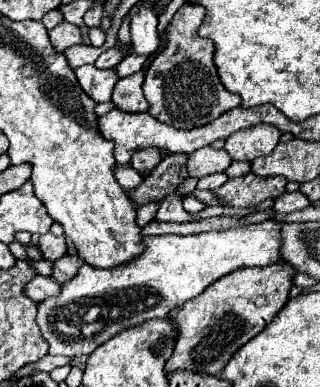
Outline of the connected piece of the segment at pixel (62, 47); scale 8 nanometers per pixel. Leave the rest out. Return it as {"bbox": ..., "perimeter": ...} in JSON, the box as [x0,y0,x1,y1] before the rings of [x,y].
{"bbox":[49,22,81,52],"perimeter":[[[61,22],[59,26],[55,26],[49,32],[49,38],[51,38],[51,44],[57,52],[65,52],[67,48],[71,48],[75,44],[81,44],[81,30],[75,24]]]}

